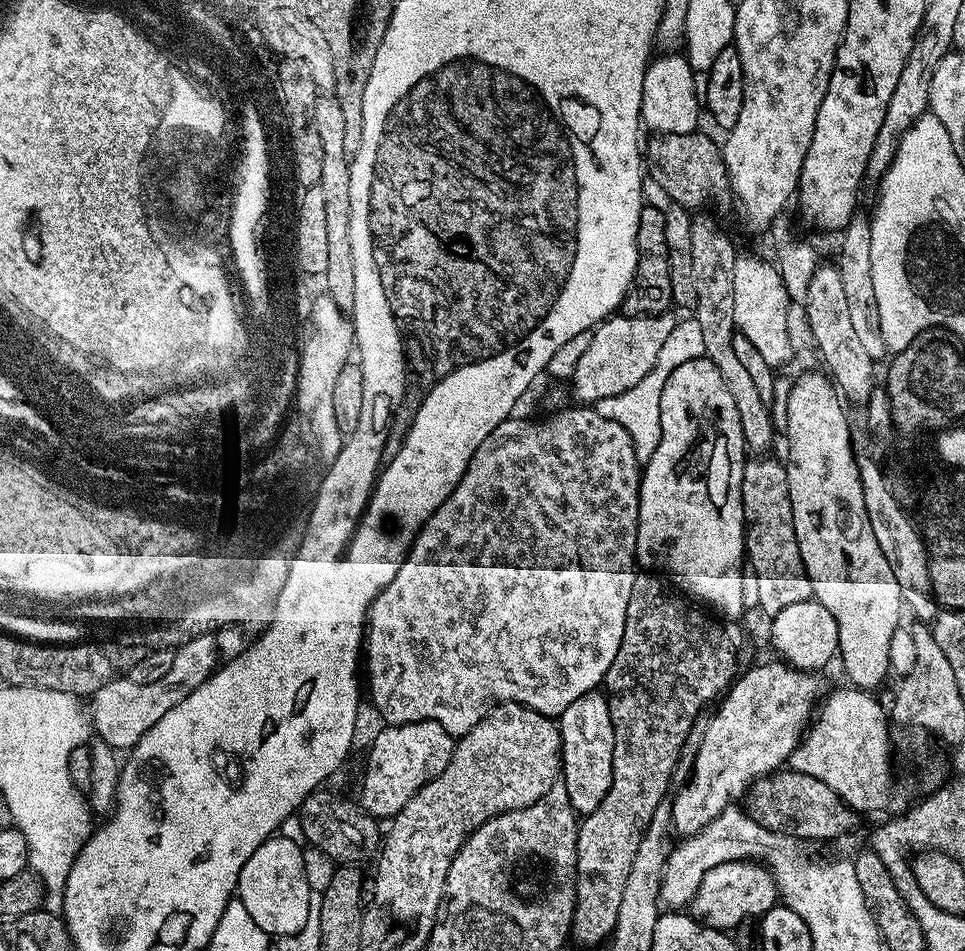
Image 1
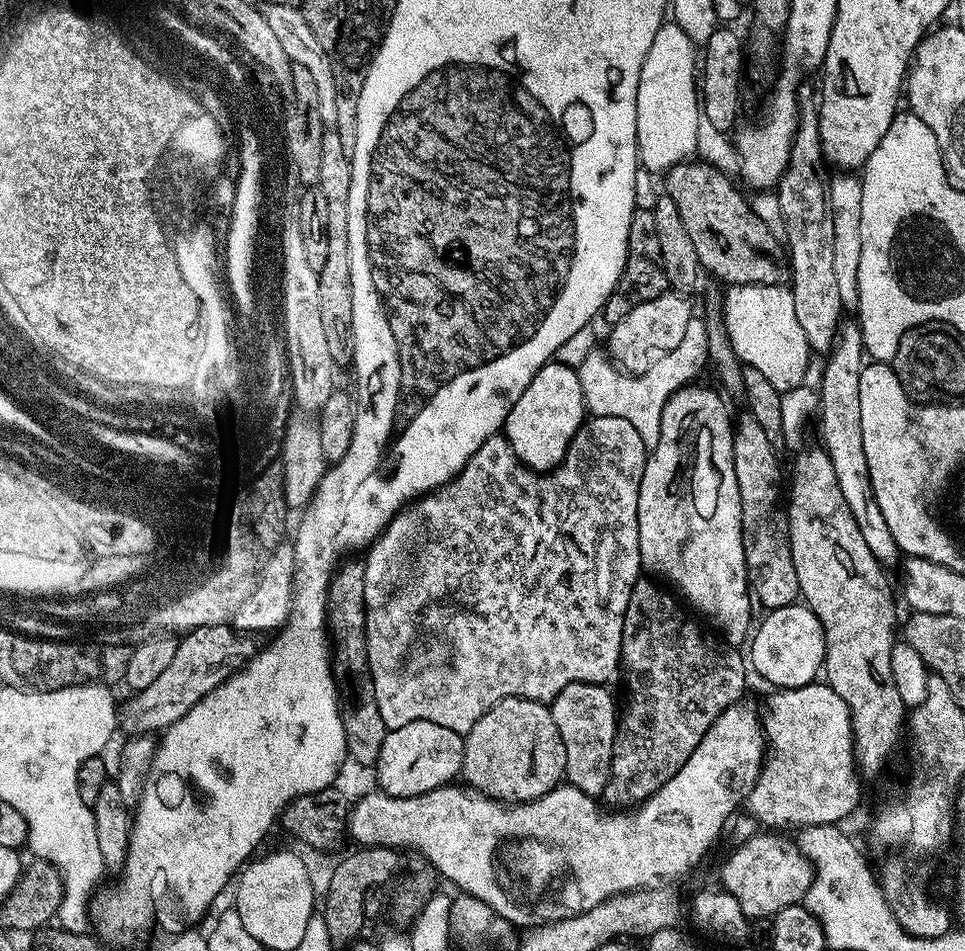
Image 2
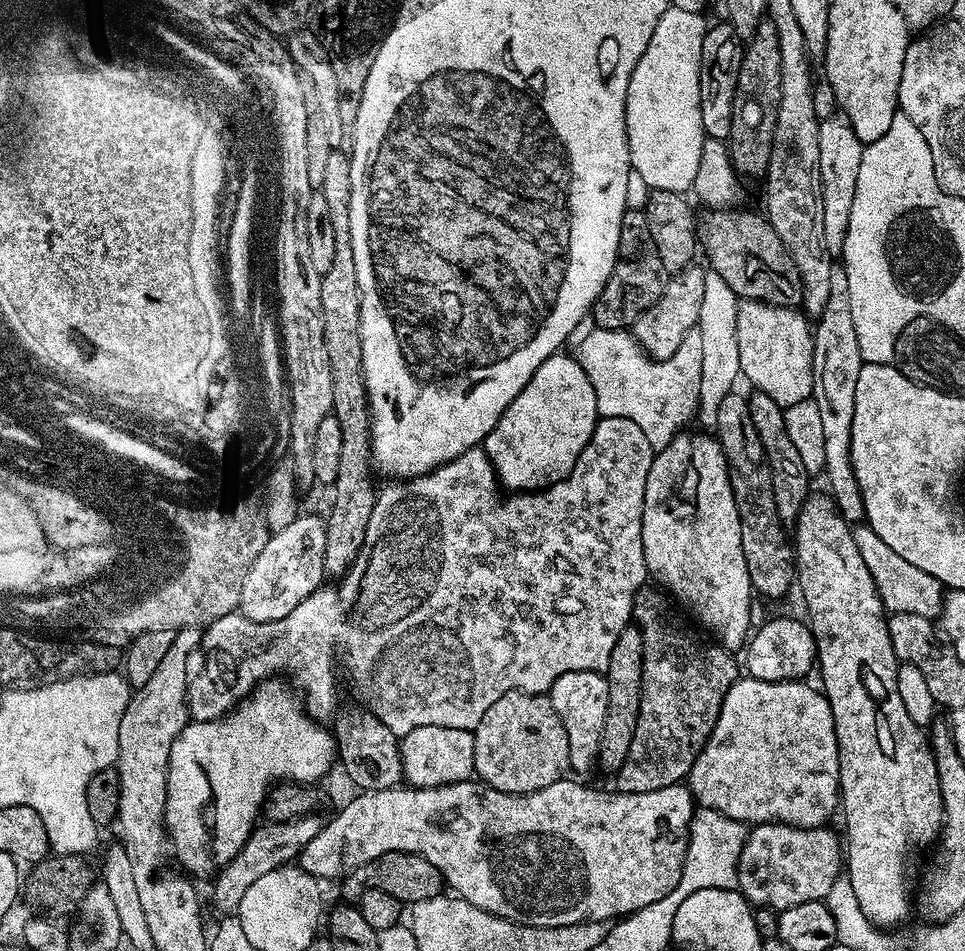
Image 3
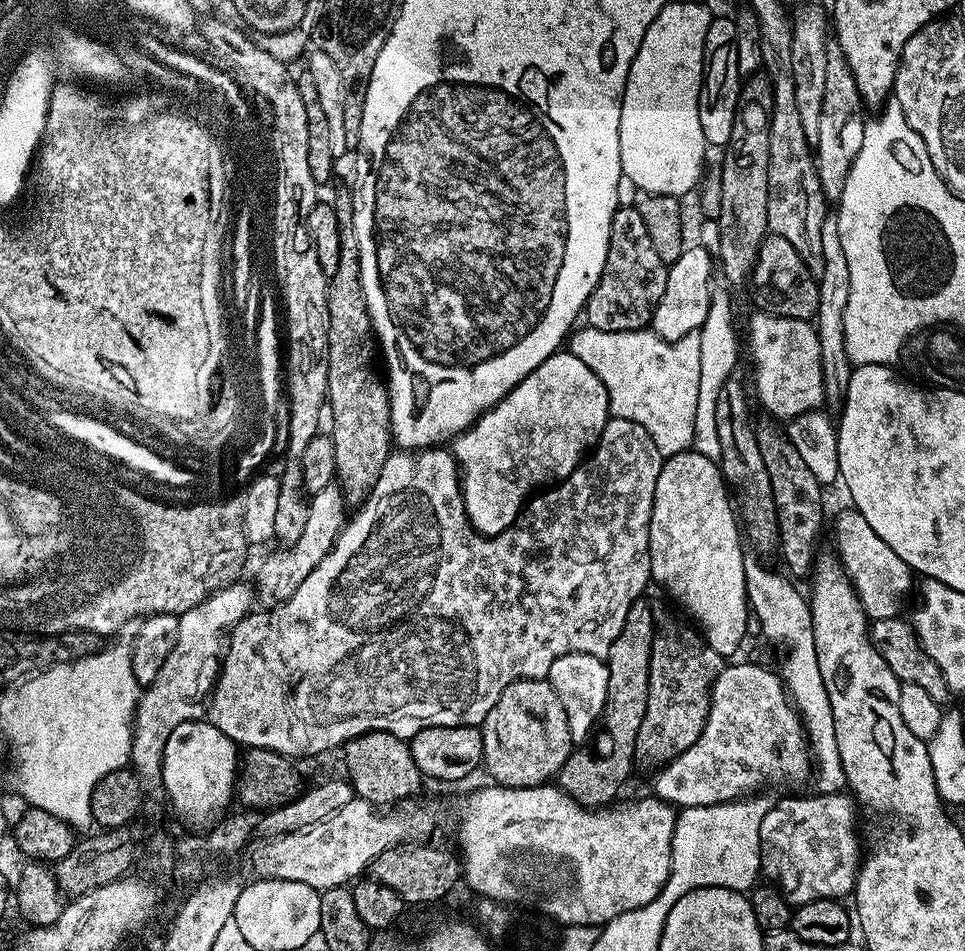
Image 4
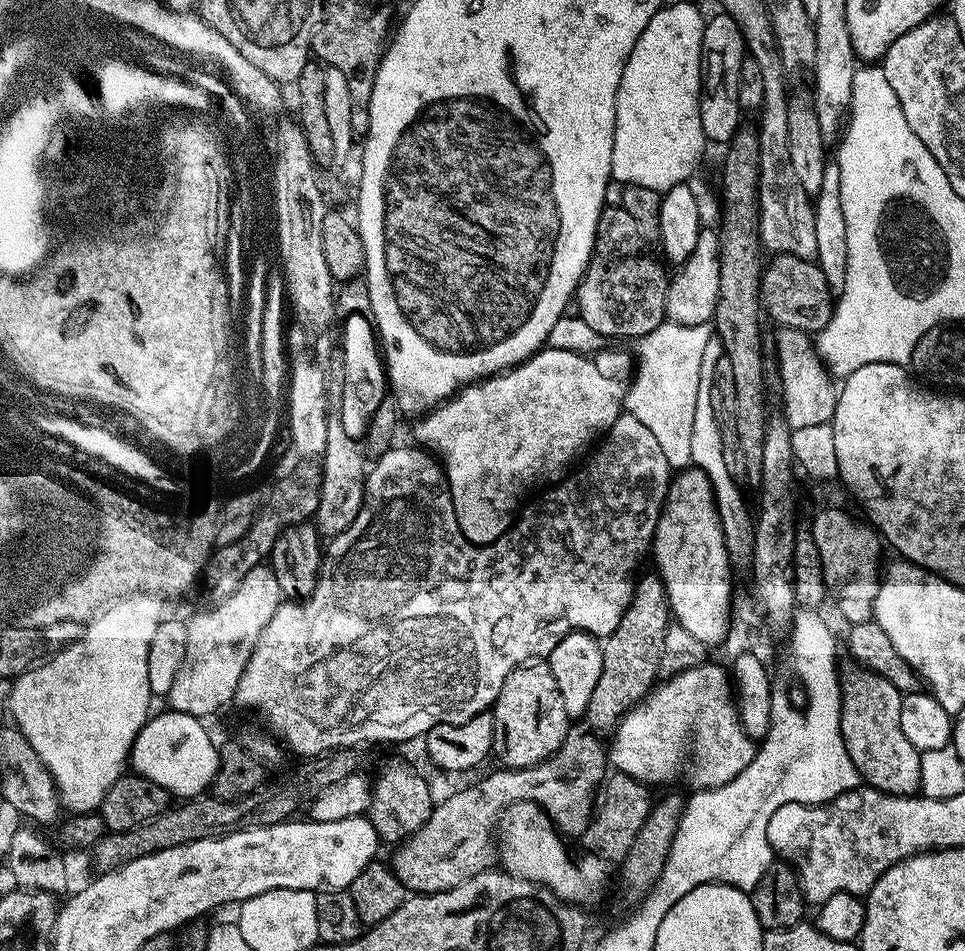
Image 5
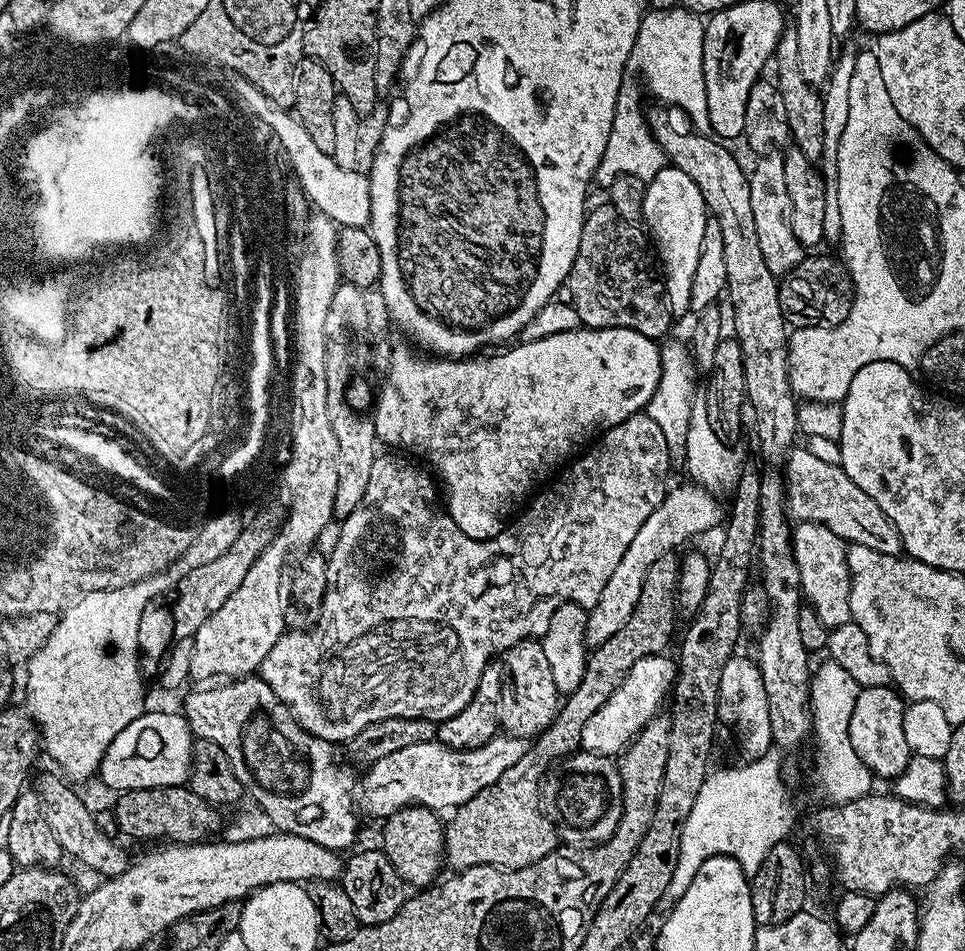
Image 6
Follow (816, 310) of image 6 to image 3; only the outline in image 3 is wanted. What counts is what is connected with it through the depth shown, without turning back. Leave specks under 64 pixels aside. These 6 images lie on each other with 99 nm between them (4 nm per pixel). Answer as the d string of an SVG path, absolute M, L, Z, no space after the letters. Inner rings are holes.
M708 210L698 224L698 244L708 255L710 268L722 276L727 286L740 300L761 300L767 304L777 304L783 308L799 309L804 303L802 278L794 258L786 250L782 238L770 226L767 215L756 212L738 212L739 210Z

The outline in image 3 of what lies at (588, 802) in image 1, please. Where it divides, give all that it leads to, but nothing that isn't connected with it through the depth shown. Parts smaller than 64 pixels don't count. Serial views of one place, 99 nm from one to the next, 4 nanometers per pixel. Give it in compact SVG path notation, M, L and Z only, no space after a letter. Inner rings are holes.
M598 672L562 674L550 690L550 699L568 739L568 767L573 773L588 772L597 767L602 742L602 726L606 726L608 677Z

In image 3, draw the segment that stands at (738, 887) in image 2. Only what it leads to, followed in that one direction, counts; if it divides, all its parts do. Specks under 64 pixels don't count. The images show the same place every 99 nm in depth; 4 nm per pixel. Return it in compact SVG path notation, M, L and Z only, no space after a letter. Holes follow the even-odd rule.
M758 824L748 833L740 855L738 891L749 904L761 909L783 910L798 906L798 902L827 901L830 886L842 876L842 840L831 832L831 827L796 828L793 824Z

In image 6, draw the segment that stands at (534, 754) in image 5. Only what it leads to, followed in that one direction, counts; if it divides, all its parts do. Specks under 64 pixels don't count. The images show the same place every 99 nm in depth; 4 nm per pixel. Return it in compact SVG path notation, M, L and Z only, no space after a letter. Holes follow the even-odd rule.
M539 639L523 640L503 653L502 660L504 685L500 711L501 729L510 736L535 738L546 731L556 719L556 713L562 703L561 693L557 692L554 686L546 650Z

